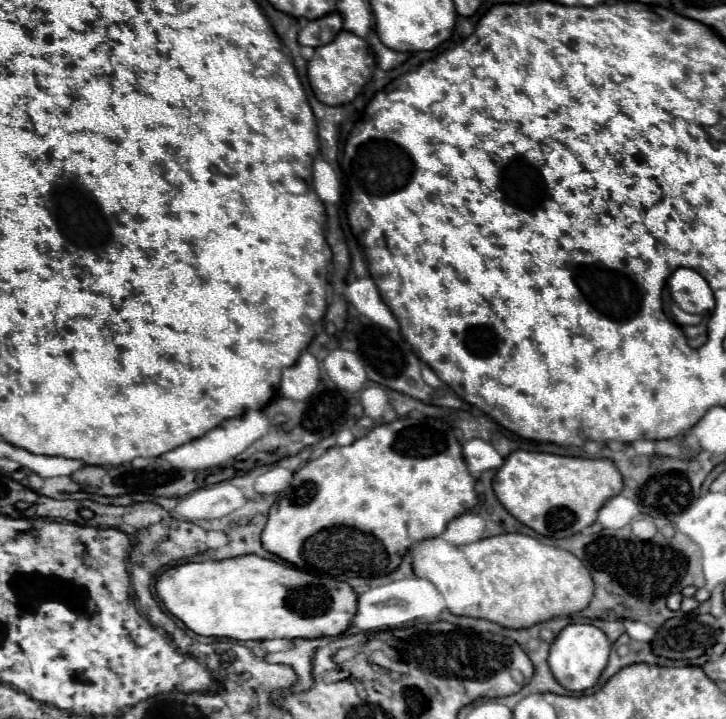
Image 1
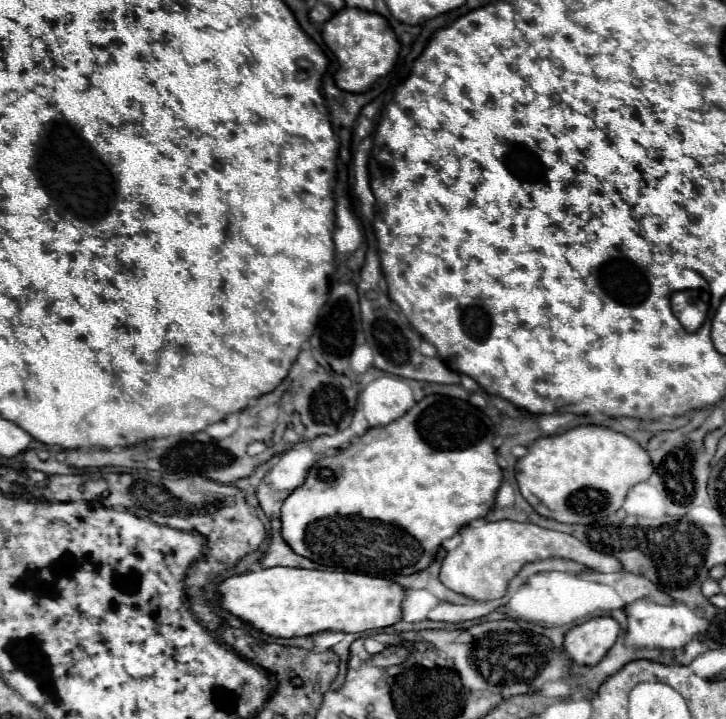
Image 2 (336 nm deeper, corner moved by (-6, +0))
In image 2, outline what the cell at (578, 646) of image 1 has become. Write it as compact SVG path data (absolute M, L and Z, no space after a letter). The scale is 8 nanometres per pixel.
M596 616L566 632L564 648L580 666L598 664L612 648L620 634L620 626L612 616Z

